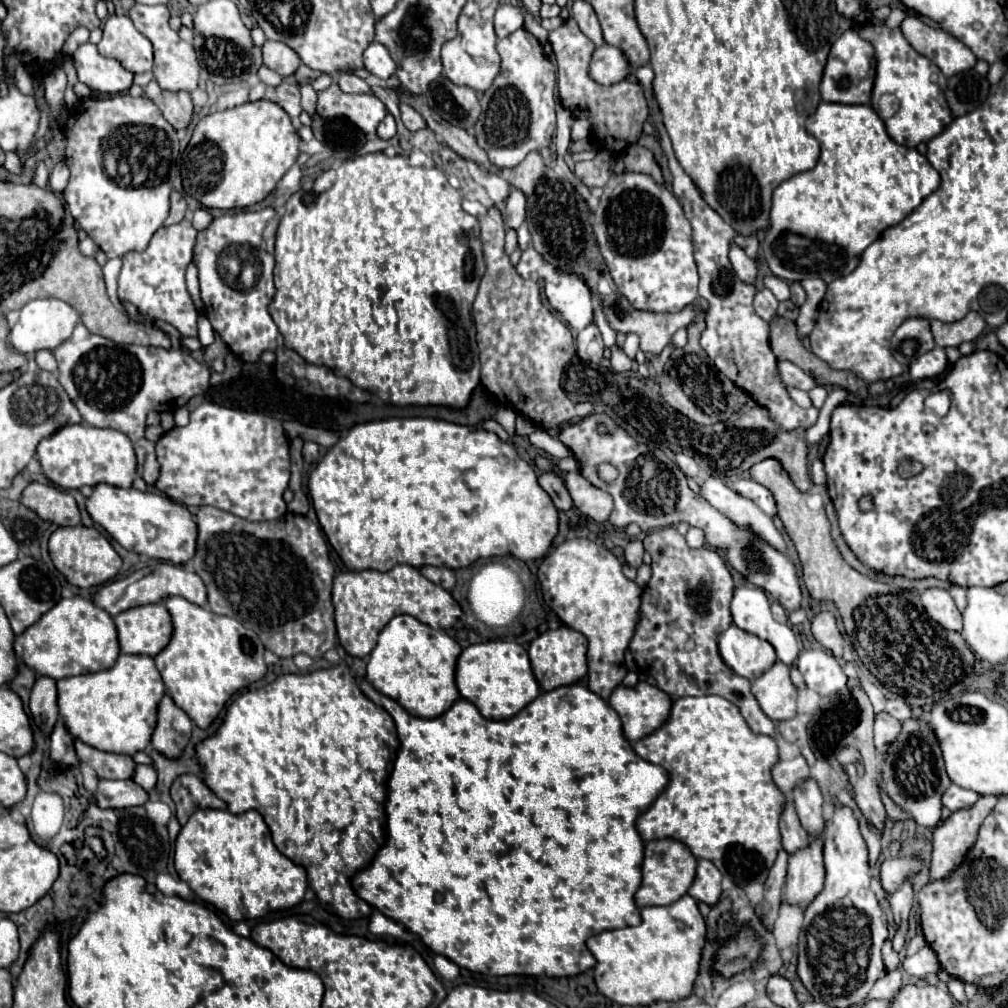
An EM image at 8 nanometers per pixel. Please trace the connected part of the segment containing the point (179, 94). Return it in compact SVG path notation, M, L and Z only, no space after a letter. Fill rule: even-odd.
M155 81L145 87L145 95L161 109L163 117L175 127L183 129L189 125L193 115L193 103L187 91L163 91Z

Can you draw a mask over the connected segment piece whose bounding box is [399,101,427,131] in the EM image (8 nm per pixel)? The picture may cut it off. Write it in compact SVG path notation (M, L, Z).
M401 101L401 103L399 103L399 111L401 111L401 121L403 121L403 125L405 125L409 131L419 131L419 129L427 127L427 125L425 125L425 119L423 119L409 103Z

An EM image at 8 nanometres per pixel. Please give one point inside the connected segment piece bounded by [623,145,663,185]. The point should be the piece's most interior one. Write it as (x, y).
(638, 159)

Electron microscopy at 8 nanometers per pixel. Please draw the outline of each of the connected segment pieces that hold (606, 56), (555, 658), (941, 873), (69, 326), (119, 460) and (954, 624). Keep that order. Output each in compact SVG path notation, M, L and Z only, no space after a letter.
M597 47L591 59L591 77L601 85L615 85L629 77L629 61L619 47Z
M561 625L555 631L545 631L535 641L531 641L529 647L529 659L533 673L541 685L543 691L553 691L563 685L573 685L581 681L587 675L587 639L583 633Z
M981 797L975 807L955 811L949 819L945 819L941 825L933 831L933 861L931 861L931 879L947 879L965 859L967 851L977 841L977 831L983 823L983 819L993 811L997 803L997 797Z
M35 299L21 309L21 319L13 325L9 341L19 353L35 353L41 349L53 351L73 335L77 323L79 323L79 313L69 303L61 299Z
M87 423L65 425L51 437L43 439L37 447L37 457L47 477L65 489L81 489L83 485L95 487L99 483L127 489L131 487L137 469L135 451L129 437L125 437L121 431L97 429Z
M927 589L925 593L921 593L921 603L927 611L927 615L937 621L941 627L949 629L949 631L961 631L963 623L961 623L961 613L955 607L949 591L945 589Z

